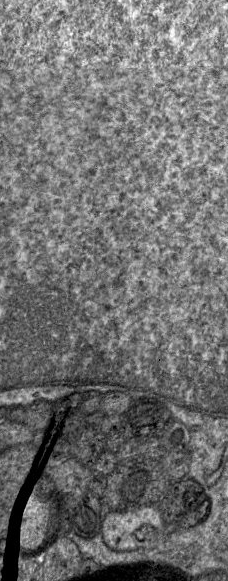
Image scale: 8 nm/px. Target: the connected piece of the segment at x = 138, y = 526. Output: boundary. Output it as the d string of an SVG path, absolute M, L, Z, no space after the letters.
M157 505L126 511L106 511L101 533L108 547L116 551L153 548L178 526L167 526Z

